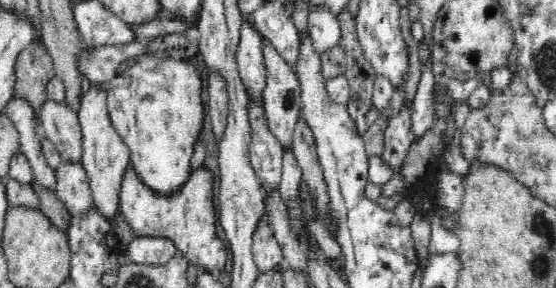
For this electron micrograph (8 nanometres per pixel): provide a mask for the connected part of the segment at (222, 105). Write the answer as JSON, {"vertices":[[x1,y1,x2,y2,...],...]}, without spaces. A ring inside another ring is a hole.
{"vertices":[[218,70,207,71,208,75,208,104,209,115,213,123,213,132,217,141,225,132,228,115,228,91,227,82]]}

